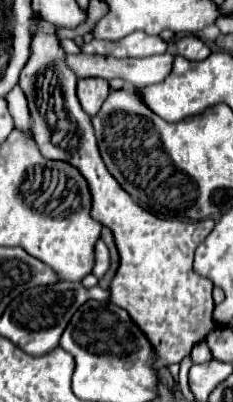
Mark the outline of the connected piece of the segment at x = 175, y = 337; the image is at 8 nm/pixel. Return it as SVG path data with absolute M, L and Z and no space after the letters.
M39 17L37 31L31 41L31 57L19 77L19 87L23 89L23 93L29 101L29 111L31 111L31 119L33 119L31 131L33 131L35 143L45 159L65 161L65 163L73 165L75 169L79 169L79 173L87 179L87 185L91 191L91 217L113 231L115 245L119 251L119 269L109 285L109 303L125 309L131 315L133 323L145 333L145 337L149 339L149 343L155 351L155 367L157 369L167 367L171 363L179 363L185 355L191 353L191 349L199 341L205 341L205 337L217 327L215 321L211 319L211 313L215 307L211 301L213 283L193 271L193 253L195 253L197 245L213 231L215 221L211 218L197 221L161 219L161 217L155 217L155 215L143 211L133 199L129 199L129 193L125 193L121 189L121 185L117 185L115 177L105 169L105 163L97 149L97 139L93 133L91 117L83 113L77 93L75 93L79 77L65 63L65 55L67 53L61 49L61 43L57 37L57 27Z

